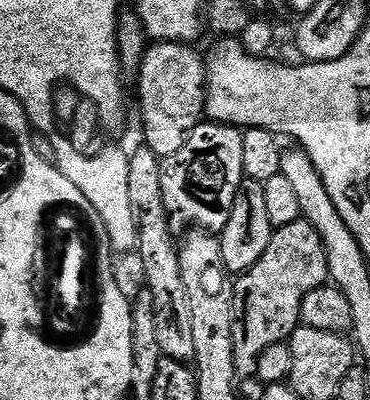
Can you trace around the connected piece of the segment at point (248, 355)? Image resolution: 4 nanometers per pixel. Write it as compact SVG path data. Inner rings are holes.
M302 218L274 231L267 250L263 250L263 258L232 281L231 334L235 342L238 377L256 377L261 352L273 344L288 341L301 324L303 298L307 298L311 290L326 287L328 280L327 250L323 238L319 238L319 230L315 230L309 220Z

